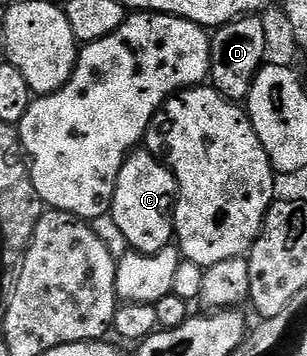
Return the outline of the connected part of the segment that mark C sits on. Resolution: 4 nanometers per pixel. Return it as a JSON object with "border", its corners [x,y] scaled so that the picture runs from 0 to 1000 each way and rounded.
{"border":[[[440,421],[404,455],[391,478],[391,500],[378,511],[378,545],[358,581],[355,604],[378,612],[378,635],[404,654],[414,688],[440,708],[508,713],[521,702],[557,694],[567,660],[567,576],[580,559],[580,514],[567,480],[541,469],[528,452],[472,421]]]}

